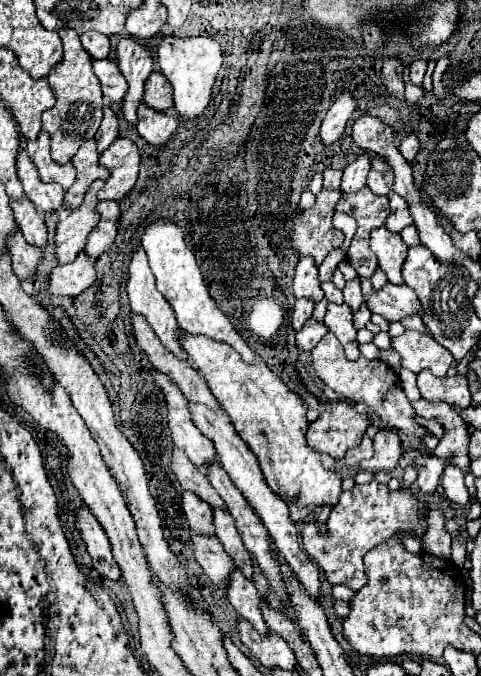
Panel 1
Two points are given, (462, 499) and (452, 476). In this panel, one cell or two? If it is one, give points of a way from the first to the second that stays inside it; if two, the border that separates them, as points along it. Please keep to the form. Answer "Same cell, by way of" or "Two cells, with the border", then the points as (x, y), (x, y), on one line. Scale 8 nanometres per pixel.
Same cell, by way of (455, 488)

